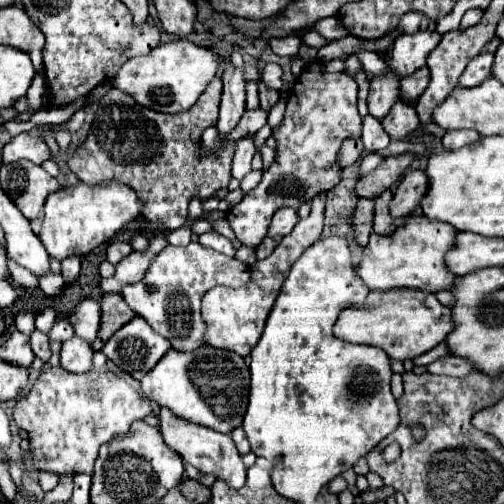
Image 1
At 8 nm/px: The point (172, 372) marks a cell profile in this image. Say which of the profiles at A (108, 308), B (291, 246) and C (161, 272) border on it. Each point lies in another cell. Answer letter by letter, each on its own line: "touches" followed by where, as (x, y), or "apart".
A: apart
B: touches (225, 349)
C: touches (188, 351)

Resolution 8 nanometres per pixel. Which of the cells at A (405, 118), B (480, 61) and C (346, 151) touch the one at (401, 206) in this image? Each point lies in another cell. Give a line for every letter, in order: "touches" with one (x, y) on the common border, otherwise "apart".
A: apart
B: apart
C: apart

